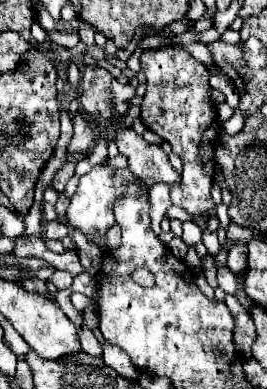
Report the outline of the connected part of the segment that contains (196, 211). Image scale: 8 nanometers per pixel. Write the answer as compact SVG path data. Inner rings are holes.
M182 46L146 50L140 56L142 72L146 74L146 94L140 104L140 118L148 130L156 132L162 140L172 146L172 152L178 154L184 162L182 180L174 184L170 196L172 204L184 206L194 214L200 224L200 212L214 206L212 200L212 180L214 180L214 146L220 136L220 120L216 106L210 98L210 72L204 64L194 60Z

